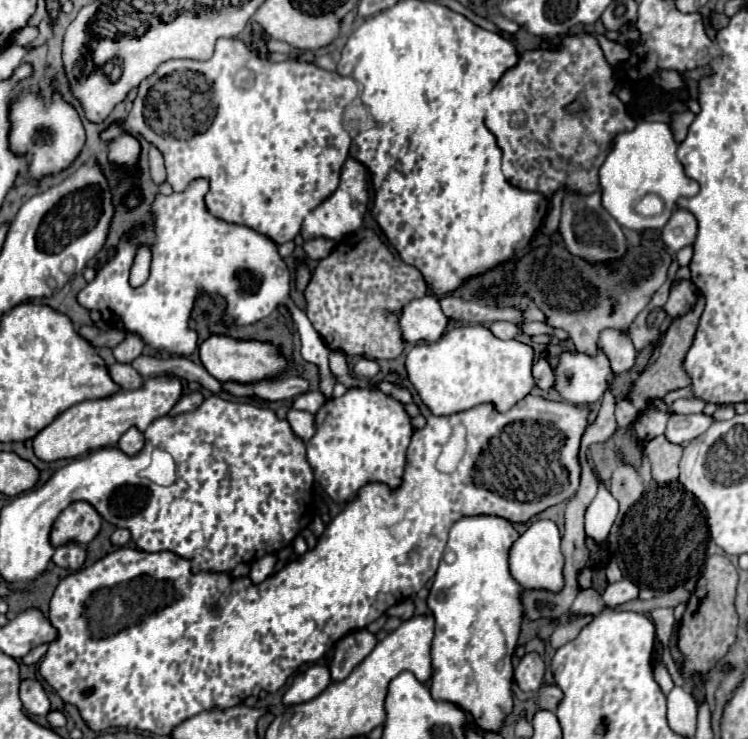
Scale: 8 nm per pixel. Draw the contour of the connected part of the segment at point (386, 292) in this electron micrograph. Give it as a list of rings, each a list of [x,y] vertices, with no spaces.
[[[361,230],[335,244],[333,252],[319,260],[305,288],[307,318],[329,350],[373,360],[399,358],[405,340],[399,328],[403,308],[427,294],[427,284],[417,268],[393,254],[373,230]]]

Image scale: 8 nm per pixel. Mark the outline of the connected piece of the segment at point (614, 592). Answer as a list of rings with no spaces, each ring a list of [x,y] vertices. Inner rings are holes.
[[[623,579],[621,582],[615,582],[615,584],[609,584],[605,594],[603,594],[603,600],[609,608],[617,606],[617,604],[623,604],[627,600],[633,600],[639,595],[639,585],[629,579]]]

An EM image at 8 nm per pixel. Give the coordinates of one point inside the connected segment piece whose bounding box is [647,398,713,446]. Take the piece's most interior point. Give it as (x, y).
(680, 429)

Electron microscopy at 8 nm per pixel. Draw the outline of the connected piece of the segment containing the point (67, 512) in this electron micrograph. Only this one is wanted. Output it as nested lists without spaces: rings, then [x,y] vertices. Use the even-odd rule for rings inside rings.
[[[73,502],[55,520],[51,528],[51,544],[63,546],[69,542],[89,544],[101,528],[101,516],[89,502]]]

